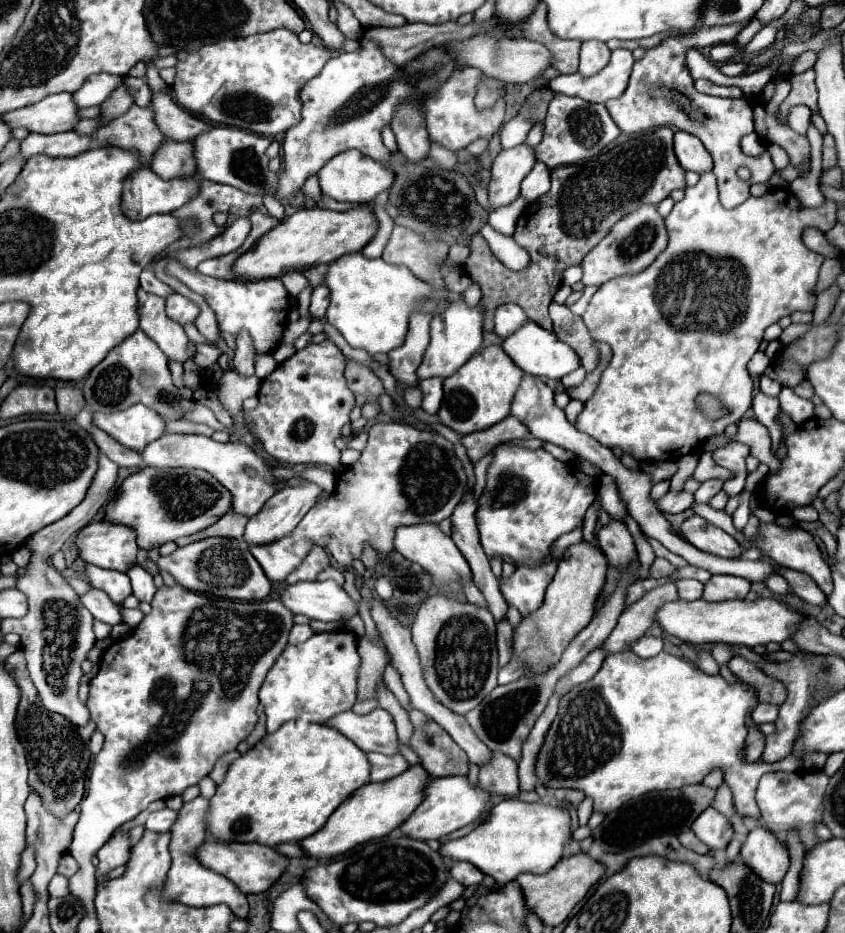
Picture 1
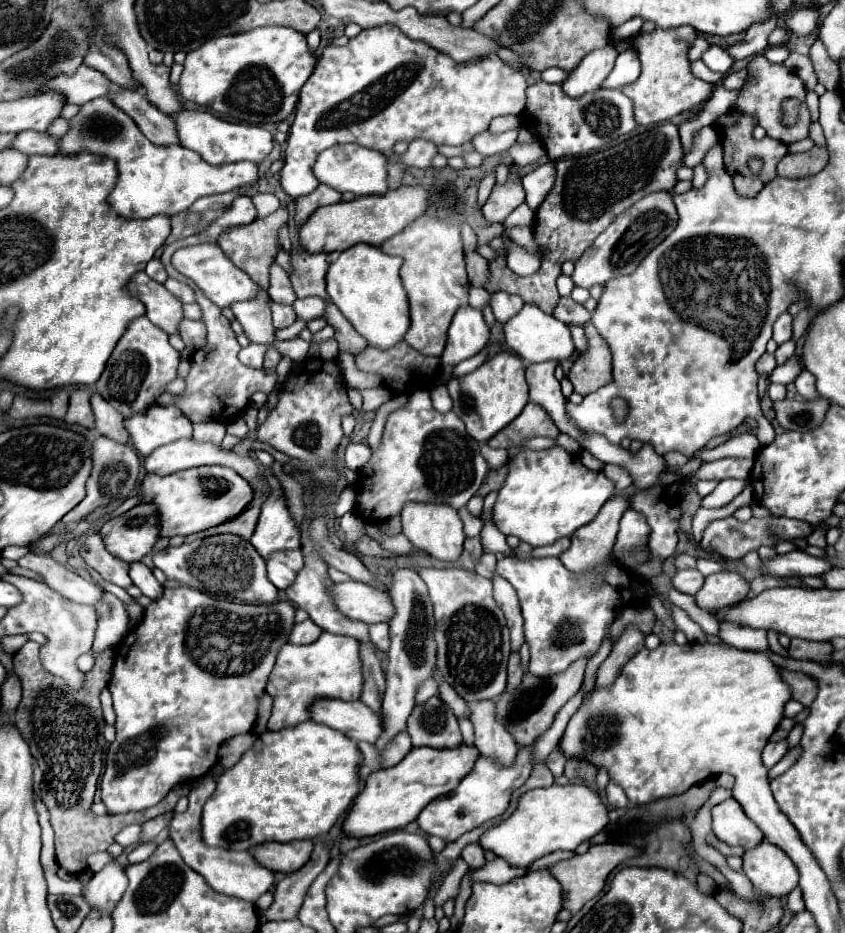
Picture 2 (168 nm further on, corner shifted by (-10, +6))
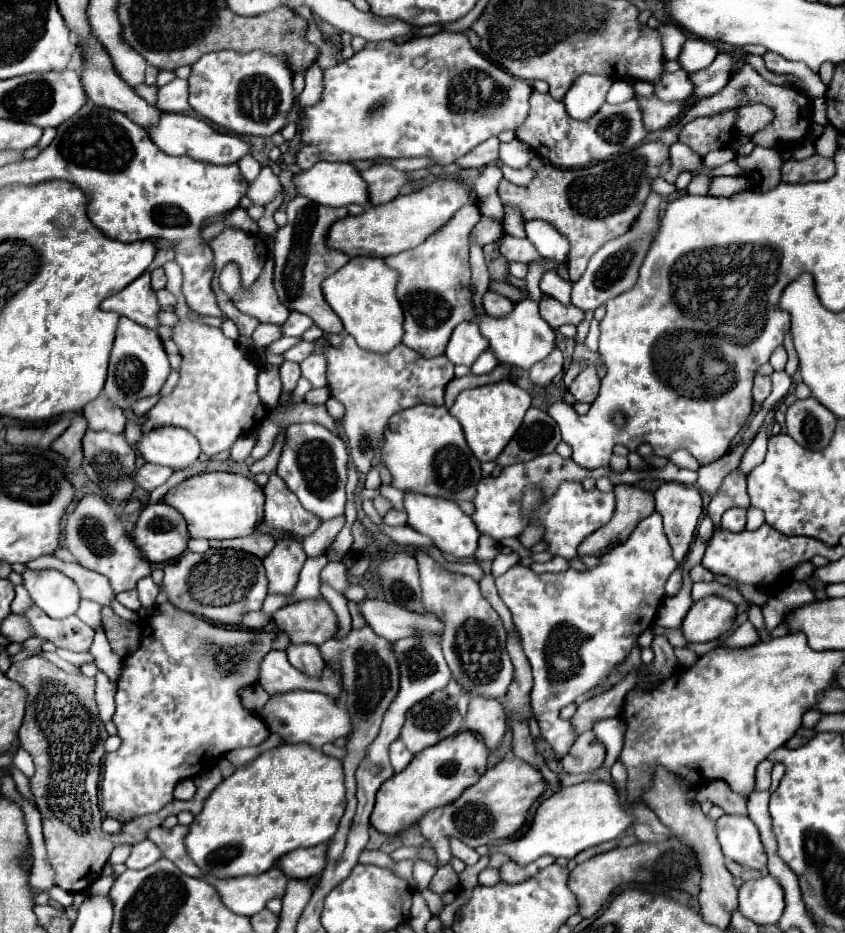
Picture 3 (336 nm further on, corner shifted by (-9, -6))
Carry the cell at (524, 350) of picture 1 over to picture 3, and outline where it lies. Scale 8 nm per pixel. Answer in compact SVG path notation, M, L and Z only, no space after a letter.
M526 299L526 301L516 303L508 317L482 315L478 319L480 333L488 339L490 351L496 355L498 363L514 365L520 369L530 369L534 363L544 359L546 355L550 355L550 351L556 347L552 327L538 313L538 301L540 299Z

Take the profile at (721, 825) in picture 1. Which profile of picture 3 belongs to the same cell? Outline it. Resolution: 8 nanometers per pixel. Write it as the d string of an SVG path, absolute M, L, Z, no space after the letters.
M722 815L716 821L716 833L722 845L722 853L728 859L748 869L766 871L766 851L760 841L758 827L748 817Z

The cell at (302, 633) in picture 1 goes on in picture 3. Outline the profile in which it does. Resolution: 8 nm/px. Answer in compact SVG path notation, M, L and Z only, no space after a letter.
M288 645L286 649L288 653L288 661L302 673L310 675L310 677L318 677L324 669L324 659L320 657L320 651L316 645Z

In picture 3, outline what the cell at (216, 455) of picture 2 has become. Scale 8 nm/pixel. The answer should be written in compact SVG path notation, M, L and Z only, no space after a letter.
M144 463L140 469L136 469L134 483L140 485L142 489L146 489L146 491L154 491L156 487L164 485L170 475L172 475L170 467L160 467L160 465L154 465L154 463Z

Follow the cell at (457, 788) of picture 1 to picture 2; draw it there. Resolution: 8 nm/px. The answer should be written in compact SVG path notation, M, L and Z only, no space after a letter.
M577 693L573 699L569 699L569 701L561 707L559 715L555 715L551 727L549 727L543 735L539 735L533 745L519 749L517 761L515 761L511 767L499 767L493 759L479 757L477 763L475 763L475 767L473 767L473 771L469 771L469 773L461 779L461 783L459 783L459 787L457 787L455 791L451 791L451 793L445 795L445 797L439 797L439 799L431 801L431 803L419 813L417 823L419 823L421 831L427 833L427 835L437 835L437 837L441 837L441 839L445 839L445 841L455 841L457 837L461 837L463 833L467 833L467 831L479 827L481 823L485 823L485 821L489 821L489 819L493 819L493 817L499 817L509 806L511 791L515 791L517 787L521 787L521 785L527 781L527 777L531 775L531 771L533 771L533 761L538 760L545 762L548 755L558 745L561 735L563 735L563 731L565 731L565 723L567 723L569 717L579 709L581 701L583 701L583 695L579 695L579 693Z

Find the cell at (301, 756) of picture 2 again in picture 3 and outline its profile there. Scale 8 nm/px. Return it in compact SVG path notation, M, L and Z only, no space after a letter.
M306 743L280 745L260 753L248 765L236 769L224 779L204 801L202 811L190 823L188 835L184 837L186 851L194 865L206 877L230 879L242 875L260 875L276 865L280 857L300 847L314 847L334 837L338 823L346 807L344 771L338 759L332 759Z

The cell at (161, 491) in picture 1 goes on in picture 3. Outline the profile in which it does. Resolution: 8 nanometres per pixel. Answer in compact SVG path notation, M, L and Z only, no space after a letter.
M208 471L182 481L178 487L168 491L164 503L172 505L186 517L188 531L194 539L246 537L256 531L264 519L264 489L244 475L226 471Z

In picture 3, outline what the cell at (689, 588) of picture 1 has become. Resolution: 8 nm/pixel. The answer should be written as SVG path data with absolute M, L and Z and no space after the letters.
M676 569L666 583L666 595L676 595L680 587L682 587L682 575L680 575L680 569Z

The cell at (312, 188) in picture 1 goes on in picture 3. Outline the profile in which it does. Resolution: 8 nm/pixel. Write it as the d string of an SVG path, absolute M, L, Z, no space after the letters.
M298 195L292 201L288 201L286 215L286 225L280 227L274 237L274 289L278 293L278 299L290 311L308 315L314 321L314 325L320 327L324 333L342 333L342 321L324 301L320 285L328 275L338 271L350 259L346 253L328 249L326 245L328 229L332 227L332 223L344 219L348 215L348 209L332 209Z

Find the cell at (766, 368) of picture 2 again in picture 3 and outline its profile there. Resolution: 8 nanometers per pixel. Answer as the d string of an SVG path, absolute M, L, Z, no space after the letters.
M756 377L756 379L754 379L754 389L752 389L752 399L754 399L754 403L762 405L764 399L770 395L770 389L772 389L770 377Z

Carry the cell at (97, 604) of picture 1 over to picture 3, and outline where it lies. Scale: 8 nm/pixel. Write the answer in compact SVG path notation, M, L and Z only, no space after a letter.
M26 569L24 587L36 605L52 619L66 619L78 611L78 587L74 581L54 569Z

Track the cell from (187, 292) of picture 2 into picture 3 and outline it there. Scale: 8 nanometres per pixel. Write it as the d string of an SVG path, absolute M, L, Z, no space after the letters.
M160 289L160 291L156 291L156 297L158 297L158 303L160 303L162 311L174 311L176 297L174 297L168 289Z

